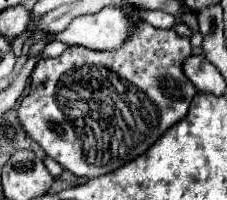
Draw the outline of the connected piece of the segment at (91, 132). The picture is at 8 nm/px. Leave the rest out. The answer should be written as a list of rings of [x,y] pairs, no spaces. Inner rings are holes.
[[[148,22],[140,24],[138,32],[134,32],[134,36],[130,36],[130,40],[118,50],[96,52],[90,48],[72,46],[58,58],[44,58],[36,64],[30,90],[18,108],[18,120],[26,134],[44,150],[44,154],[62,164],[64,170],[74,176],[98,178],[144,154],[172,124],[176,124],[176,120],[186,116],[190,100],[196,94],[196,88],[182,72],[182,60],[188,54],[192,54],[188,38],[178,36],[174,30],[154,28]],[[62,108],[78,108],[78,132]]]

